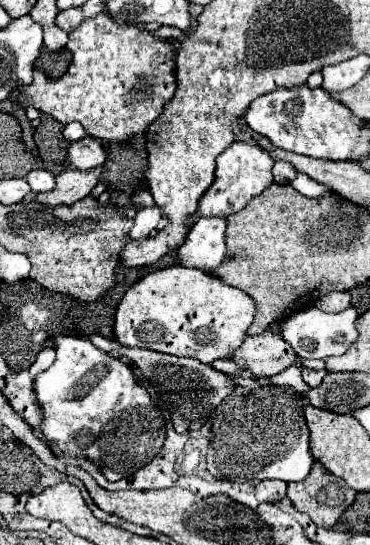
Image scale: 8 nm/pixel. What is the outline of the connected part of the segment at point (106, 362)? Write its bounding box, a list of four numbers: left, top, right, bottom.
[34,335,144,459]

